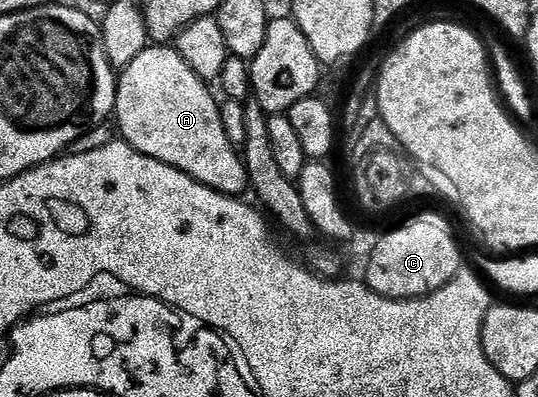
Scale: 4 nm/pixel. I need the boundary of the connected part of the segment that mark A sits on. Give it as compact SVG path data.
M148 46L144 52L137 54L137 58L133 58L133 62L129 62L127 68L118 73L113 120L117 125L118 135L141 154L157 158L221 194L239 198L249 188L247 166L240 149L229 142L220 105L217 100L215 104L207 88L210 87L200 76L193 74L185 58L181 58L174 47Z

